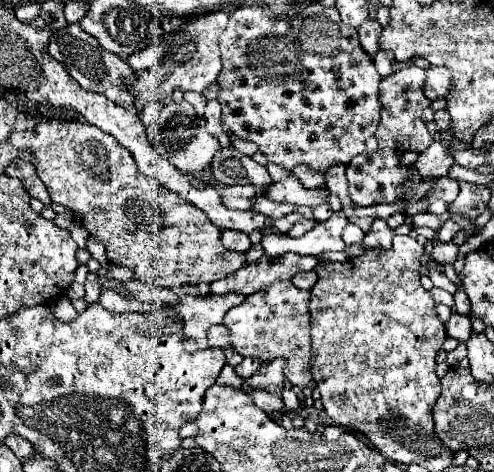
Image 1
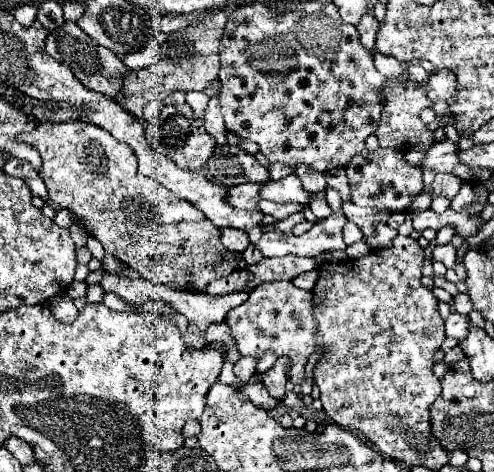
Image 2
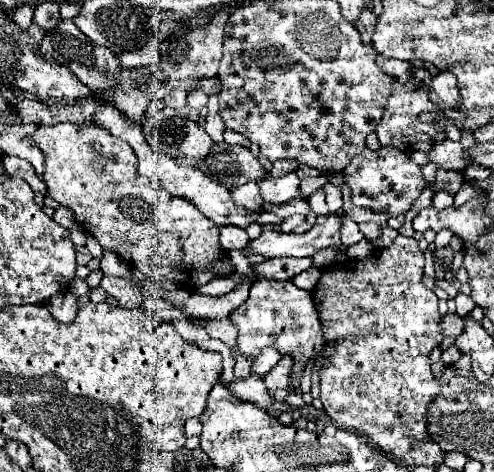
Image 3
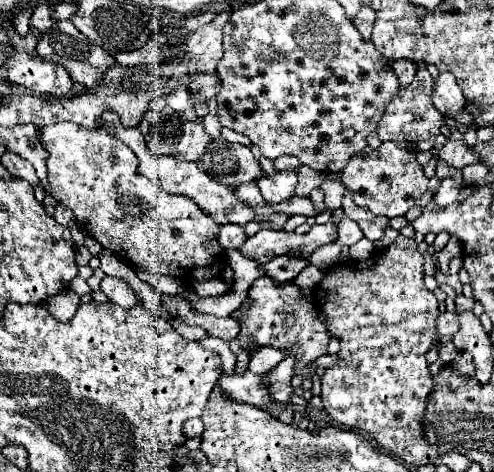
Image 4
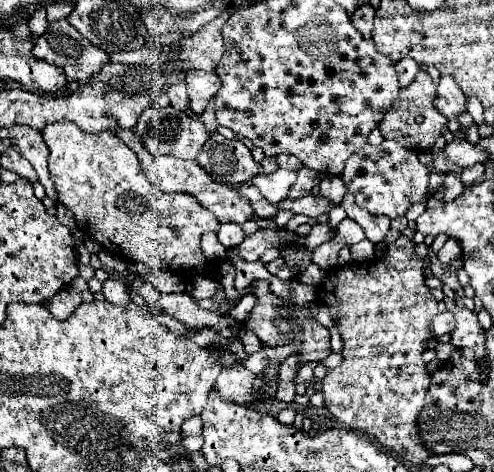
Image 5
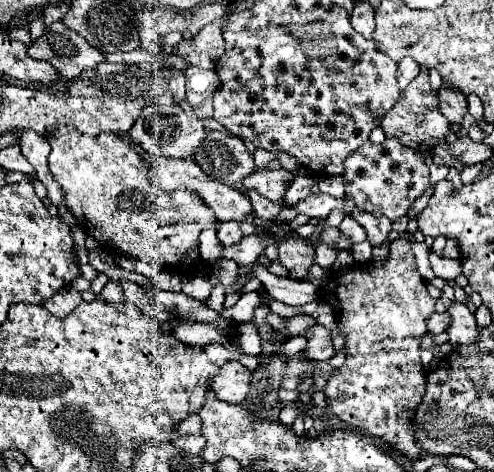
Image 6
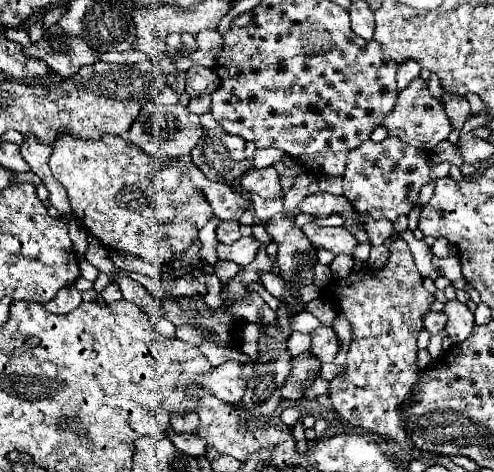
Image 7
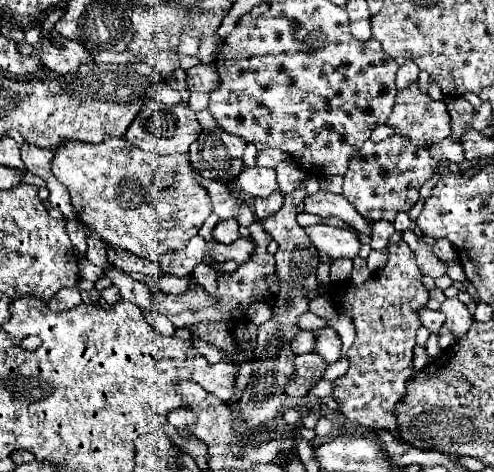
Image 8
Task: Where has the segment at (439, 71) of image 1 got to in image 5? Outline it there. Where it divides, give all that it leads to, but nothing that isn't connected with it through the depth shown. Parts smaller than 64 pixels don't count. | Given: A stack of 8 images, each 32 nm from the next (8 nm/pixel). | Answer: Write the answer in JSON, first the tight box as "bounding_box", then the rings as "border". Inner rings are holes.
{"bounding_box":[434,74,466,118],"border":[[[446,74],[440,76],[434,106],[446,118],[456,118],[458,114],[462,114],[466,110],[466,96],[460,92],[460,88],[456,86],[452,76],[446,76]]]}

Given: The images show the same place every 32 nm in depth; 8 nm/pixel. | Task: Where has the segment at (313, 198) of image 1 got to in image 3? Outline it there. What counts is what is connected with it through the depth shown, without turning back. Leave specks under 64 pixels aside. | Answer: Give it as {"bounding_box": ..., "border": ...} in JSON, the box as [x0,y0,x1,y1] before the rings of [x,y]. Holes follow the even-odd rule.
{"bounding_box":[260,172,308,204],"border":[[[290,172],[286,176],[280,178],[264,178],[260,182],[260,196],[266,202],[272,204],[284,204],[290,200],[308,200],[302,192],[300,192],[300,180],[296,176],[296,172]]]}

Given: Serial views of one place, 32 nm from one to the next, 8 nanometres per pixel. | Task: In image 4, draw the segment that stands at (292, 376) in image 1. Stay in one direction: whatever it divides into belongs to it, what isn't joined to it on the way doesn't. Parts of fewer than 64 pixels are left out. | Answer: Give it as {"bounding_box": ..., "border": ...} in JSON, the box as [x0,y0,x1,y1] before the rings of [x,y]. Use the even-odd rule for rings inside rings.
{"bounding_box":[232,278,328,374],"border":[[[258,278],[248,296],[252,306],[240,316],[232,314],[232,318],[236,318],[240,324],[240,334],[236,340],[246,354],[254,354],[262,346],[288,350],[296,358],[296,374],[300,374],[308,362],[314,362],[326,354],[328,332],[324,332],[324,324],[318,320],[314,304],[304,302],[304,294],[298,286],[294,286],[294,282],[276,284],[268,278]]]}

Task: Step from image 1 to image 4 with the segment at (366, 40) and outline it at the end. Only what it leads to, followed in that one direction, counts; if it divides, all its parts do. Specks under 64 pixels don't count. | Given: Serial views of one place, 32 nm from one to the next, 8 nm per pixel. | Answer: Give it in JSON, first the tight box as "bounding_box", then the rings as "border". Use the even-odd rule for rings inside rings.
{"bounding_box":[354,6,376,40],"border":[[[362,6],[362,10],[360,10],[358,16],[354,18],[354,26],[358,28],[358,32],[362,34],[364,40],[370,40],[374,20],[376,20],[376,14],[374,14],[374,10],[372,10],[370,6]]]}

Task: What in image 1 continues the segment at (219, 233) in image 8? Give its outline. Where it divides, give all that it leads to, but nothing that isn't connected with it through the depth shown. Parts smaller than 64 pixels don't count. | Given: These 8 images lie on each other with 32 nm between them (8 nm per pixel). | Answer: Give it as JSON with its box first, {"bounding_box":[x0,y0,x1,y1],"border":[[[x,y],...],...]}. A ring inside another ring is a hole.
{"bounding_box":[222,230,252,252],"border":[[[224,230],[222,232],[222,244],[228,250],[236,250],[236,252],[248,252],[250,246],[252,246],[248,234],[244,234],[244,232],[232,232],[232,230]]]}

